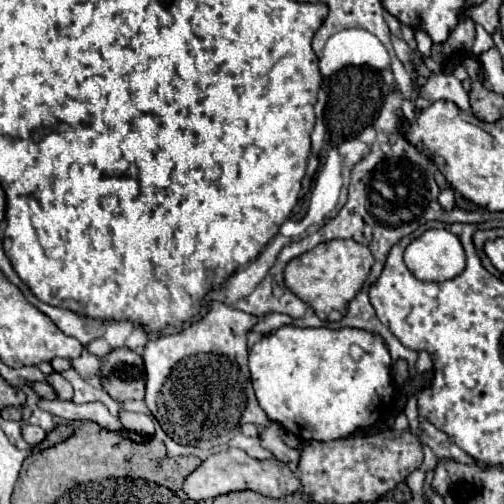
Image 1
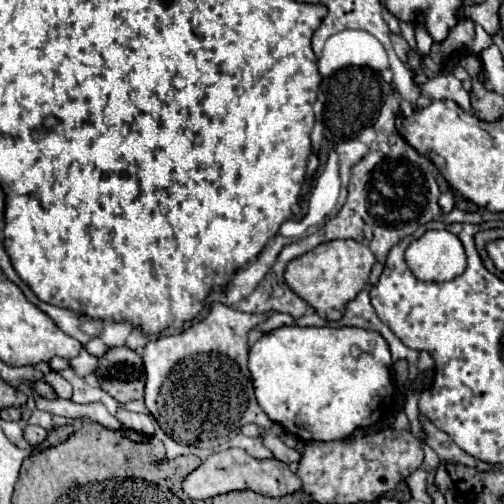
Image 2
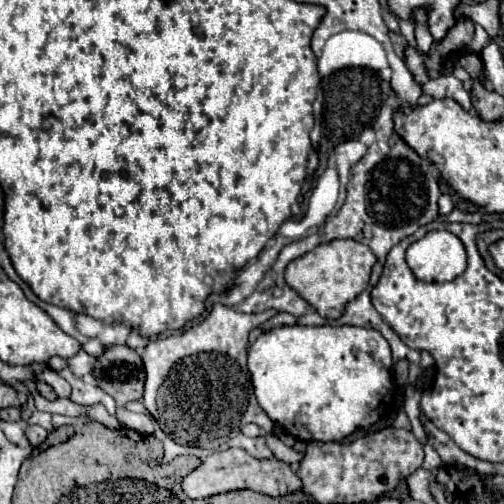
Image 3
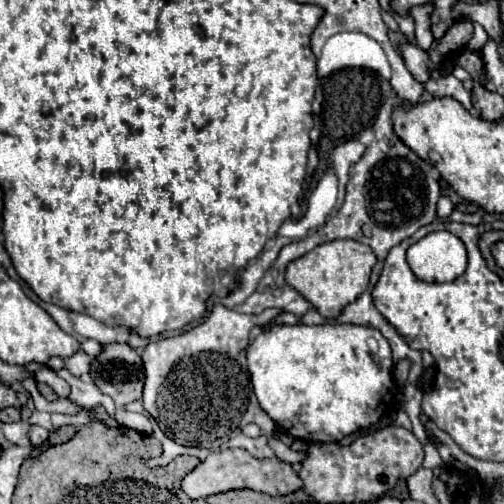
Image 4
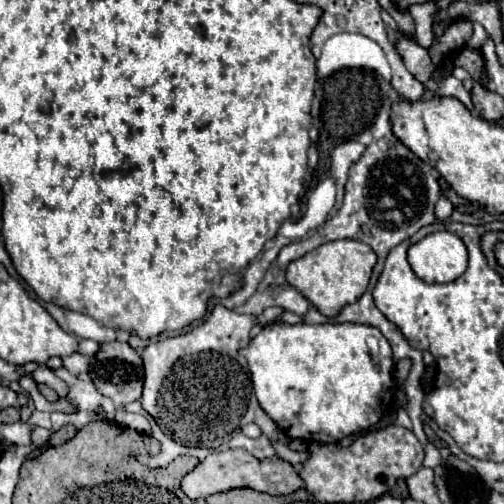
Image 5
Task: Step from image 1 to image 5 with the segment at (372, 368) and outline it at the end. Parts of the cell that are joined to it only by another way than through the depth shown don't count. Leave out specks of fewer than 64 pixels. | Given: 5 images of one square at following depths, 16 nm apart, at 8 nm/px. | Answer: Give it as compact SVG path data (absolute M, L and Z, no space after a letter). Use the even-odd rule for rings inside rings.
M270 322L262 332L242 348L248 360L252 384L262 410L280 426L290 438L304 442L340 442L342 438L372 428L380 414L376 412L384 402L390 400L394 380L392 350L382 332L368 324L284 324ZM374 336L380 342L380 352L370 354L366 340Z

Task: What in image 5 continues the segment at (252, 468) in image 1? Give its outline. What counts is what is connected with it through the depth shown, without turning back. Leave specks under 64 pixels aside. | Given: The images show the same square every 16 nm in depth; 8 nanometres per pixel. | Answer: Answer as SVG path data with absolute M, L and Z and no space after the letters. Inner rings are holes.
M230 448L226 452L214 452L208 454L206 460L202 460L190 474L182 480L182 490L188 498L206 498L216 492L224 492L230 488L252 488L258 492L266 492L272 496L278 494L292 494L298 488L304 486L304 480L298 476L294 466L280 456L258 460L250 452L242 448Z

